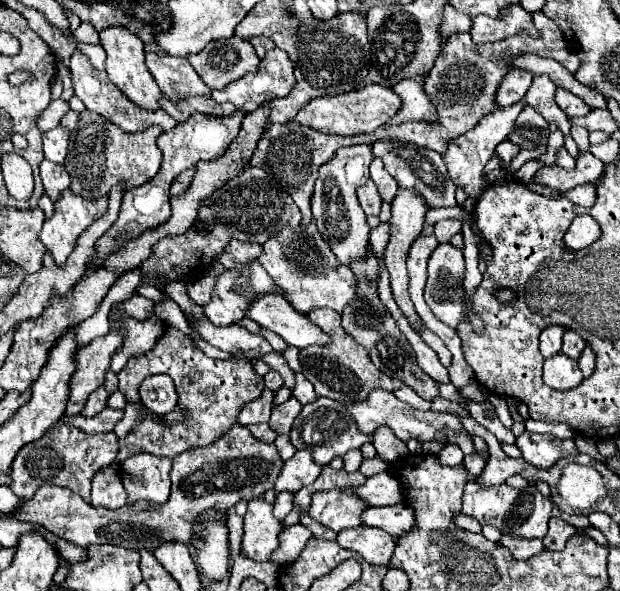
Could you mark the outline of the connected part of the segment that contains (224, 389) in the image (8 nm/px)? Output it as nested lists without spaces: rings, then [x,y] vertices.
[[[166,326],[164,334],[158,338],[156,346],[150,352],[132,356],[126,366],[118,372],[118,390],[126,396],[128,402],[140,404],[138,388],[144,382],[144,378],[152,374],[168,374],[174,380],[176,392],[178,392],[178,406],[184,410],[186,418],[168,424],[162,418],[140,418],[136,420],[136,426],[128,432],[126,438],[120,438],[120,450],[114,460],[114,468],[118,468],[126,458],[148,452],[154,456],[166,456],[174,458],[186,450],[202,448],[224,436],[224,432],[230,430],[232,424],[238,422],[238,414],[244,408],[244,404],[260,398],[264,386],[262,376],[256,374],[254,366],[250,360],[238,360],[238,358],[228,358],[228,360],[214,360],[208,358],[194,342],[182,334],[174,326]]]

